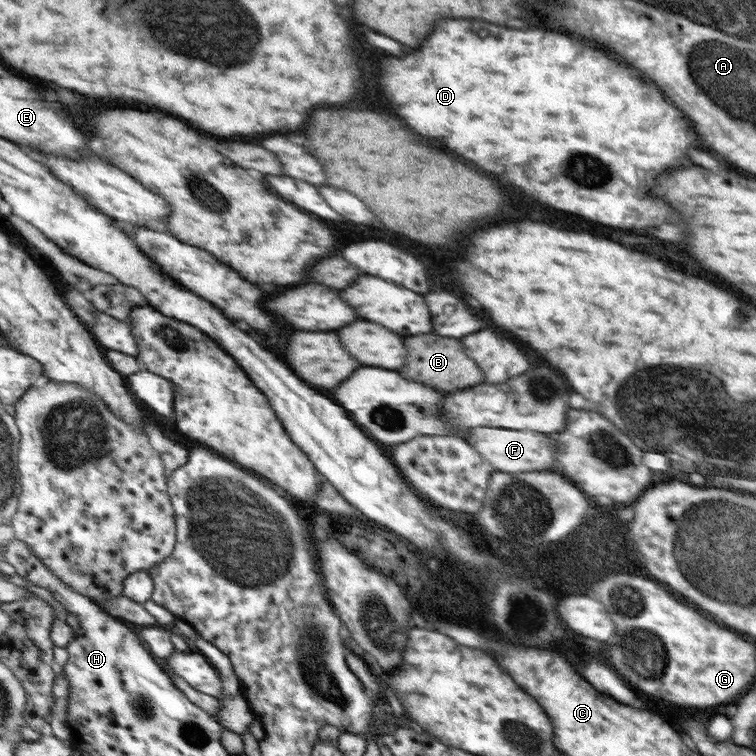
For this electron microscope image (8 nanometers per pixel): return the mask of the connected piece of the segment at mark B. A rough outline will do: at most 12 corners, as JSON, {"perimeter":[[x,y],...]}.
{"perimeter":[[410,336],[416,381],[452,393],[484,383],[458,338]]}

